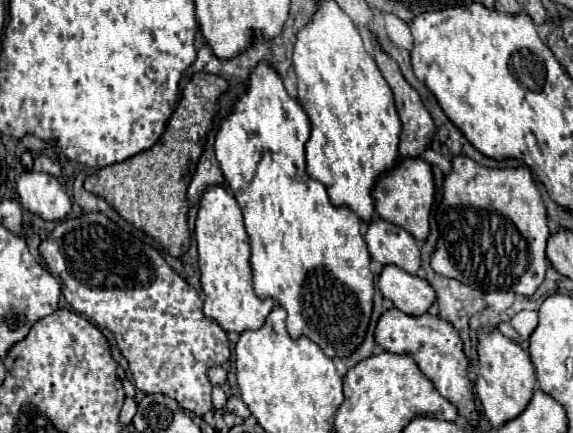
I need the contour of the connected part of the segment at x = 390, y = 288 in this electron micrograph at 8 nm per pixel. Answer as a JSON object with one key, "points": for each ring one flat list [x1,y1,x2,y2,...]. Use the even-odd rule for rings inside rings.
{"points":[[387,265,383,269,377,287,395,309,407,315,425,315,435,303,435,291,425,279,413,277,395,265]]}

